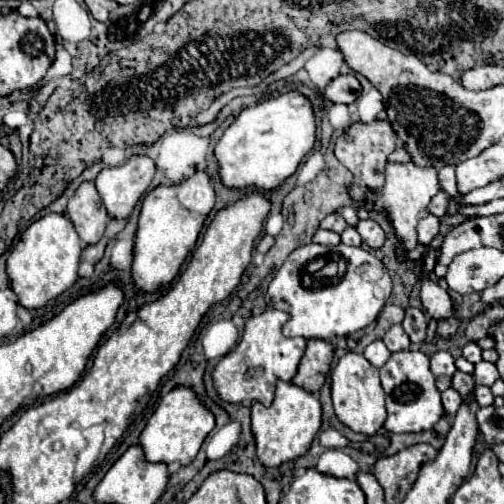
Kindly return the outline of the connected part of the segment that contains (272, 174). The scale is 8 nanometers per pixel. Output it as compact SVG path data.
M290 91L286 95L280 95L276 99L268 99L262 101L258 105L246 107L236 121L224 131L224 135L220 137L214 155L218 161L218 175L220 181L226 189L246 189L246 187L256 187L264 193L278 189L290 175L296 173L300 161L306 157L306 153L314 147L316 143L316 121L314 121L314 111L310 101L296 93Z

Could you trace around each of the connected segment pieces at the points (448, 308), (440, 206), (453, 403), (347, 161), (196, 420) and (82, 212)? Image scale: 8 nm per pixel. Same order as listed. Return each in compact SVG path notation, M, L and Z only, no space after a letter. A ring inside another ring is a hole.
M422 275L420 299L428 317L436 321L444 321L454 315L454 299L450 297L450 293L440 285L436 285L434 281L430 281L426 275Z
M438 193L436 197L432 197L432 201L430 201L430 205L428 205L428 211L432 213L432 215L438 215L438 217L442 217L444 215L444 209L446 209L446 197L444 197L444 193Z
M448 387L446 391L442 391L442 405L446 409L446 415L454 415L462 405L462 401L464 401L462 395L454 387Z
M372 121L372 123L352 123L334 145L336 159L364 185L376 189L384 183L384 167L386 157L396 149L396 135L388 121Z
M174 387L170 393L166 393L154 411L154 415L148 419L144 431L140 433L138 445L144 451L146 461L150 463L180 463L180 465L190 465L200 451L206 435L214 427L214 415L200 405L192 389L188 387Z
M86 181L78 187L78 191L68 203L68 217L86 245L94 245L100 241L108 223L108 215L96 193L94 183Z

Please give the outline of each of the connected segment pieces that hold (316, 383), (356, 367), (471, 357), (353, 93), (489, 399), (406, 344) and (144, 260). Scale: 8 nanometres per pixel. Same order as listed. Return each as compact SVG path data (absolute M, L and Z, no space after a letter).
M308 339L304 357L300 361L298 373L294 375L292 383L316 395L326 381L332 355L334 355L334 347L330 343L320 339Z
M348 351L344 357L340 357L340 361L336 363L336 367L330 373L332 377L332 403L334 403L334 411L336 417L340 419L340 423L344 423L346 427L350 427L356 433L364 433L364 435L374 435L386 417L386 407L384 407L384 391L380 385L380 377L378 377L378 369L360 353Z
M474 341L466 343L466 347L462 349L462 355L464 355L468 361L472 361L472 363L480 363L480 361L482 361L482 349L480 349L478 343L474 343Z
M338 75L324 89L324 99L332 103L352 103L360 95L362 87L354 75Z
M476 387L476 401L480 407L492 405L494 403L494 395L490 391L490 387Z
M392 325L386 335L382 337L384 345L390 349L390 351L404 351L404 349L410 349L410 337L406 335L404 327L402 325Z
M204 171L194 173L180 185L158 185L142 203L132 259L132 283L142 293L156 293L166 287L180 271L186 255L194 247L198 233L214 207L214 189Z

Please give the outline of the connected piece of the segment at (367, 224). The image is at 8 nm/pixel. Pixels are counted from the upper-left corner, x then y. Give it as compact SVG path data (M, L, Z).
M372 219L360 221L360 223L356 225L356 231L360 233L362 241L364 241L370 249L380 249L380 247L384 245L384 231L382 231L382 227L380 227L376 221L372 221Z

